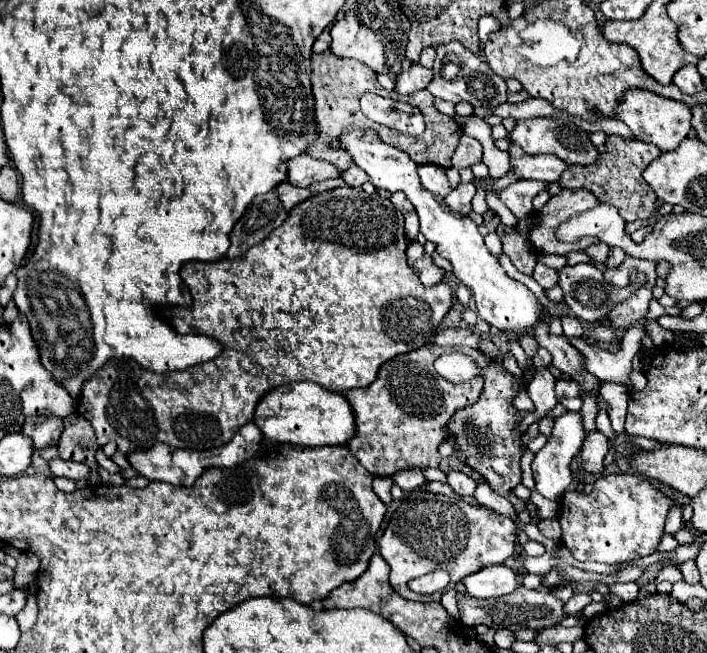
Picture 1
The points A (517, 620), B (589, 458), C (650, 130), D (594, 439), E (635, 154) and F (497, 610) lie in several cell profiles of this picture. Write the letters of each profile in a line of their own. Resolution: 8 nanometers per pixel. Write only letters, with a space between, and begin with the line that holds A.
A F
B D
C
E

